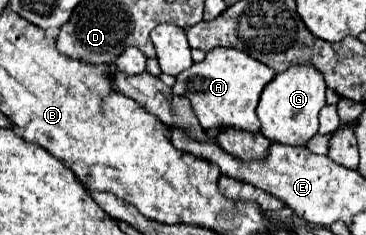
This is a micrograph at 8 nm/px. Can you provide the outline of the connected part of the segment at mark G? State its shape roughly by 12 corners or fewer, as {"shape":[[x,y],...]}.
{"shape":[[291,66],[265,86],[257,116],[271,142],[305,146],[325,80]]}

